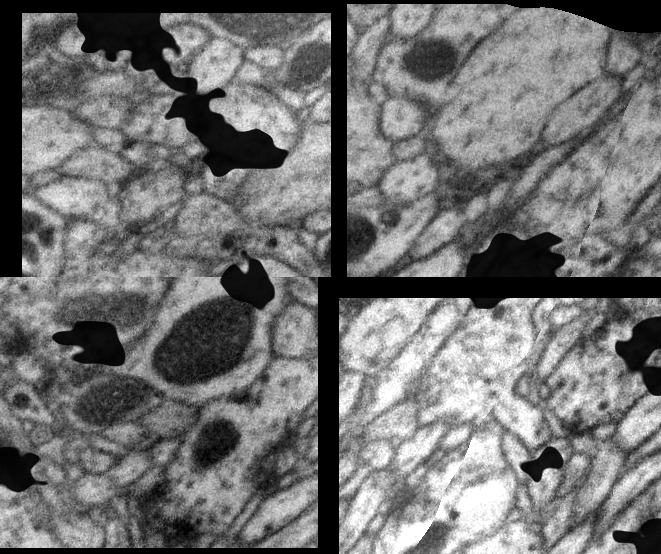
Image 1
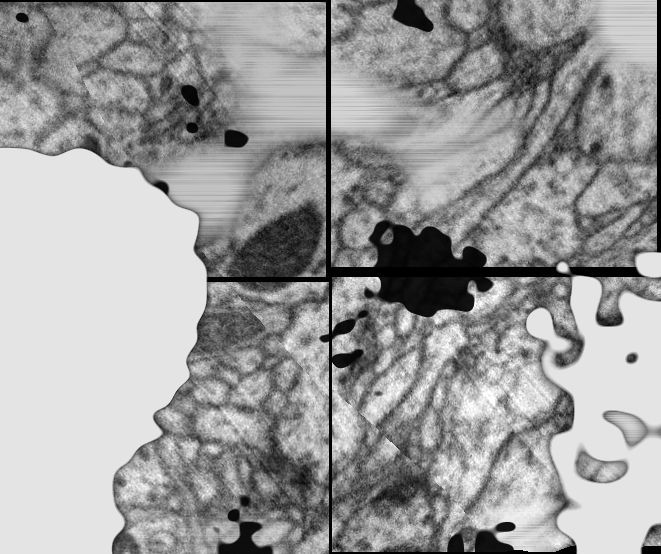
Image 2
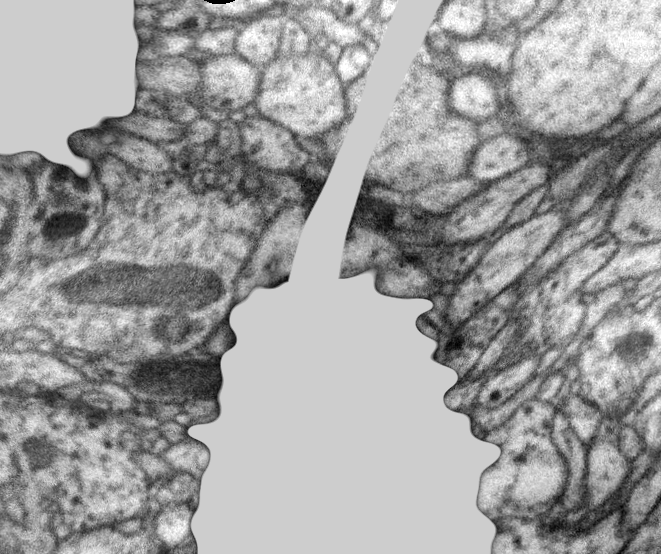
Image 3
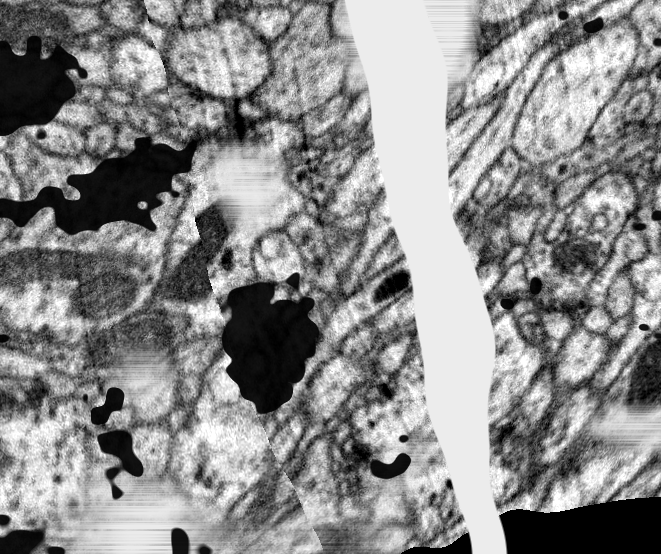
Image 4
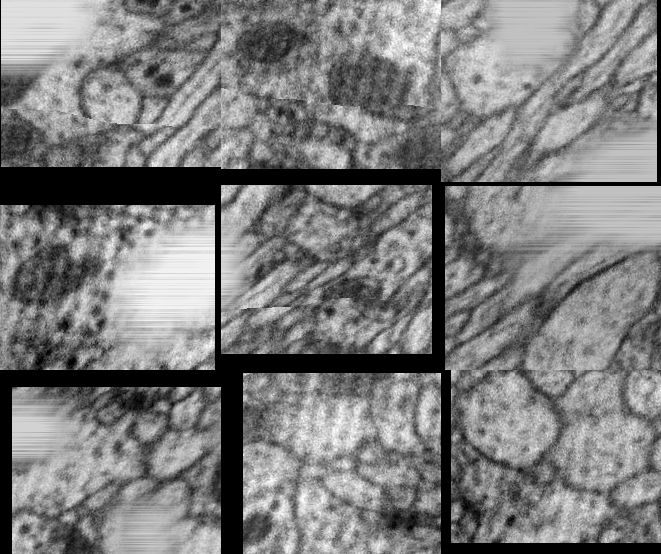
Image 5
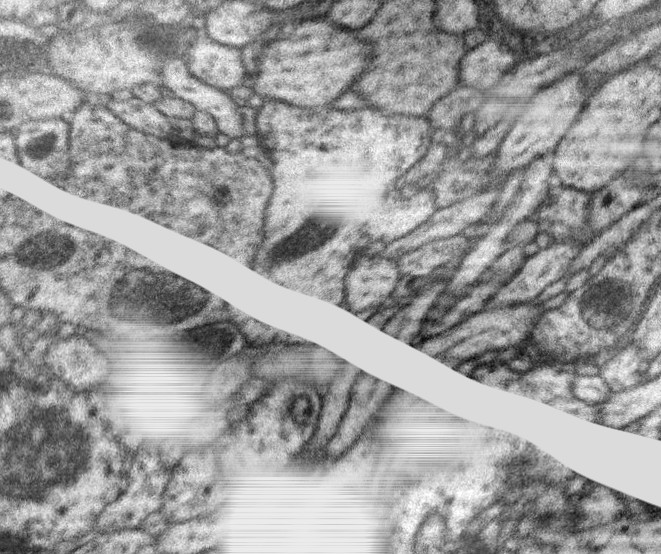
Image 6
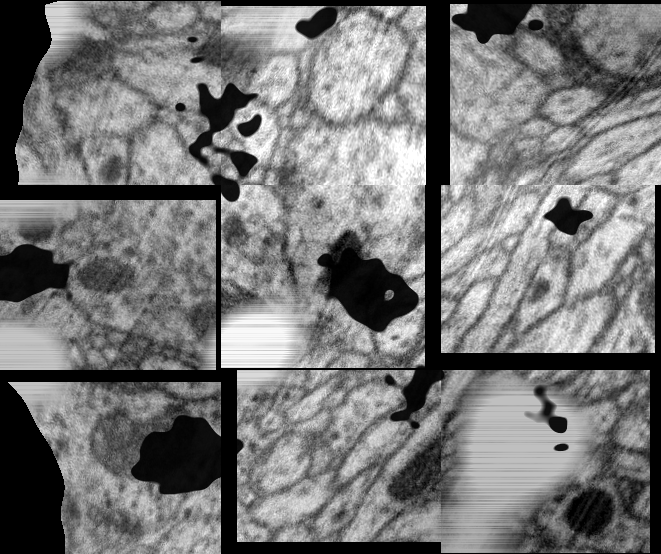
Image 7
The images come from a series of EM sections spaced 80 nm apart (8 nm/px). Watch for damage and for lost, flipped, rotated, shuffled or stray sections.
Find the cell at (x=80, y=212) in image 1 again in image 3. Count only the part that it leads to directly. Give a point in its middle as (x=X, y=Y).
(x=139, y=153)

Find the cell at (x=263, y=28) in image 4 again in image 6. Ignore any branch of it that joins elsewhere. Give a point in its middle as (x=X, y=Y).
(x=354, y=12)

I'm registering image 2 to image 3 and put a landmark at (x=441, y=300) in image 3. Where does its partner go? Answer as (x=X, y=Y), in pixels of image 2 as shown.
(x=400, y=189)

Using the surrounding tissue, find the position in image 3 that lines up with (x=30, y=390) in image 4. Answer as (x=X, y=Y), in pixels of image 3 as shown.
(x=96, y=397)

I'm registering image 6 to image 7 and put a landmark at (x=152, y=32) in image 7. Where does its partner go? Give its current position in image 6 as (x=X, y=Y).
(x=86, y=25)

